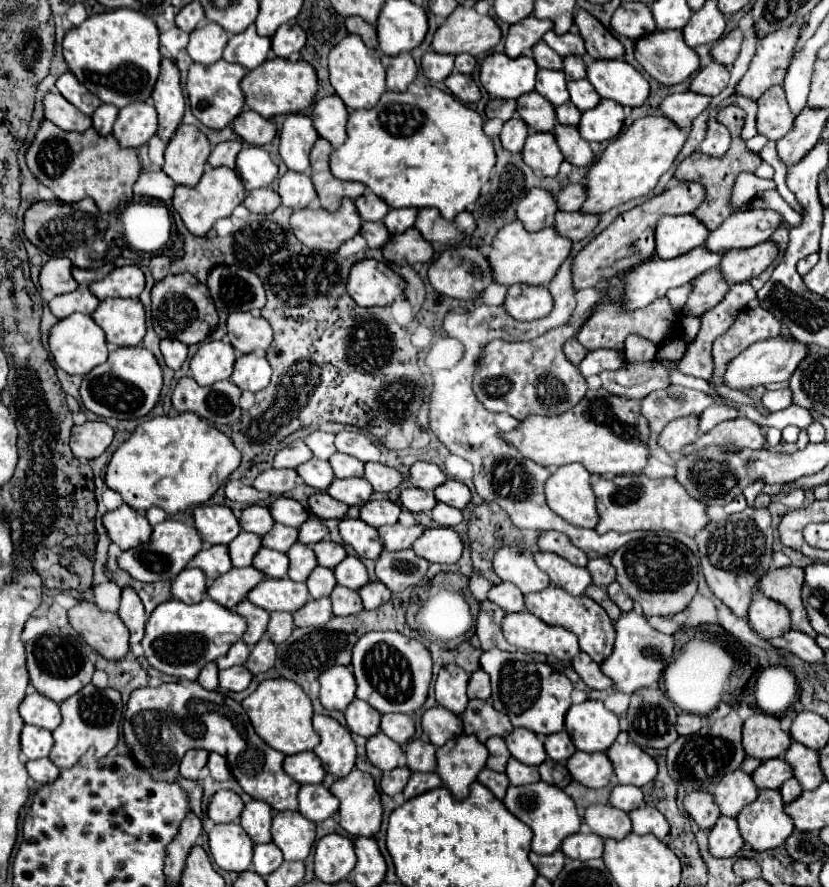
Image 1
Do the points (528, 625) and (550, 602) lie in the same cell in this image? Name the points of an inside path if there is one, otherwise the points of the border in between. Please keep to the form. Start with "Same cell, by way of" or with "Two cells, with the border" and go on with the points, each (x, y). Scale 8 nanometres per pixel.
Two cells, with the border (525, 610), (547, 623), (547, 625), (563, 627), (563, 629), (574, 633), (578, 639), (580, 652)

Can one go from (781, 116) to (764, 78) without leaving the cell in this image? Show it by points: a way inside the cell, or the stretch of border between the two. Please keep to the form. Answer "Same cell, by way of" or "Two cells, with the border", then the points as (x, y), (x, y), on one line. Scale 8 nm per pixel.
Two cells, with the border (757, 102), (757, 99), (767, 92), (767, 89), (770, 89), (773, 85), (782, 85)

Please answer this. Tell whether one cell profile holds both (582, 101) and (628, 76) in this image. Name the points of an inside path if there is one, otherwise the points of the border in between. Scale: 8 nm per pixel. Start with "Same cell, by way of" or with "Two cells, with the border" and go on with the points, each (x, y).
Two cells, with the border (586, 78), (589, 80), (589, 83), (593, 85), (595, 91), (597, 91), (597, 93), (602, 98)

